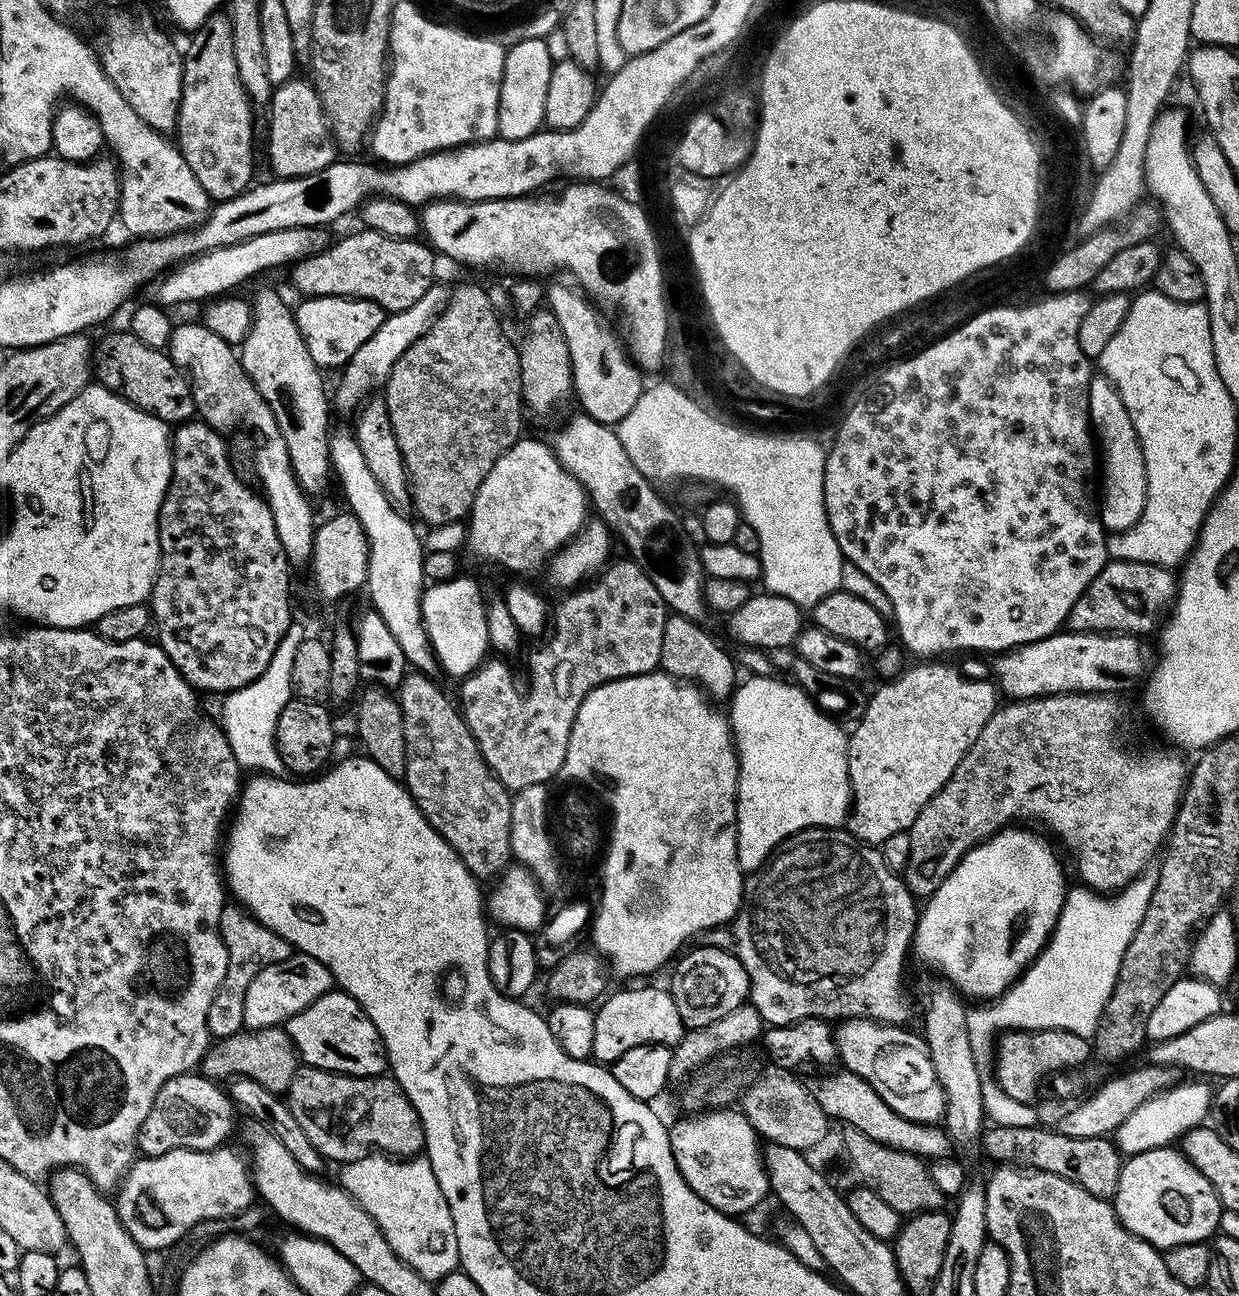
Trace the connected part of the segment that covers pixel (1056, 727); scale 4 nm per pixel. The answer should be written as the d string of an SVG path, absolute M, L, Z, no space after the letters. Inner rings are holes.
M1063 692L1057 696L1039 696L1033 700L1012 700L1008 705L997 707L996 713L982 726L982 734L974 742L974 746L968 748L968 753L958 762L954 774L922 806L922 814L914 818L914 826L908 829L906 841L908 840L908 861L904 864L902 879L905 886L912 891L917 898L927 898L935 894L938 886L946 882L946 878L958 866L958 862L976 844L988 840L996 832L1009 827L1013 822L1032 822L1037 820L1045 824L1058 839L1064 843L1064 848L1076 859L1076 872L1080 875L1079 883L1083 887L1092 889L1097 894L1115 894L1126 887L1134 878L1138 878L1149 867L1152 855L1161 851L1162 845L1167 841L1172 824L1176 821L1176 814L1180 811L1181 803L1186 793L1186 781L1190 775L1189 765L1184 765L1184 760L1179 751L1159 752L1156 748L1148 748L1145 752L1139 752L1136 748L1128 748L1128 740L1124 737L1124 704L1119 695L1105 694L1102 692Z

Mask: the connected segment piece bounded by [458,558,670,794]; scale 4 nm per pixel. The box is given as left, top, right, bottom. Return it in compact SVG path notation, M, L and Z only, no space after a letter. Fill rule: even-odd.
M631 558L623 559L613 559L595 578L561 595L564 597L550 612L550 631L528 656L528 685L516 681L515 674L508 669L509 661L504 658L485 659L476 671L459 681L458 707L466 726L474 734L486 766L513 794L526 790L526 786L547 785L548 780L560 776L578 706L582 706L590 690L660 668L662 630L666 630L670 613L662 602L662 594L658 594L658 586L650 582L648 569Z

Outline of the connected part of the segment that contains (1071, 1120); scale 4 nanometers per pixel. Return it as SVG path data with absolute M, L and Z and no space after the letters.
M1143 1063L1142 1068L1132 1068L1129 1072L1124 1072L1121 1076L1116 1076L1113 1080L1108 1080L1093 1096L1085 1098L1081 1104L1076 1104L1058 1124L1058 1130L1062 1135L1073 1136L1074 1138L1094 1138L1095 1136L1108 1136L1115 1133L1118 1126L1122 1126L1122 1122L1126 1122L1126 1118L1130 1118L1130 1114L1134 1114L1134 1110L1138 1106L1142 1106L1142 1102L1146 1102L1151 1096L1157 1092L1165 1092L1168 1088L1175 1088L1181 1079L1182 1072L1178 1068L1164 1068L1161 1064Z

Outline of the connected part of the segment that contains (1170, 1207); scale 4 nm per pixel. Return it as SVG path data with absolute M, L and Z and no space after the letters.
M1172 1146L1146 1150L1137 1156L1127 1157L1121 1163L1114 1207L1116 1216L1122 1222L1122 1226L1126 1226L1126 1230L1161 1250L1186 1242L1207 1241L1219 1229L1222 1211L1221 1202L1208 1179L1184 1157L1183 1152Z

